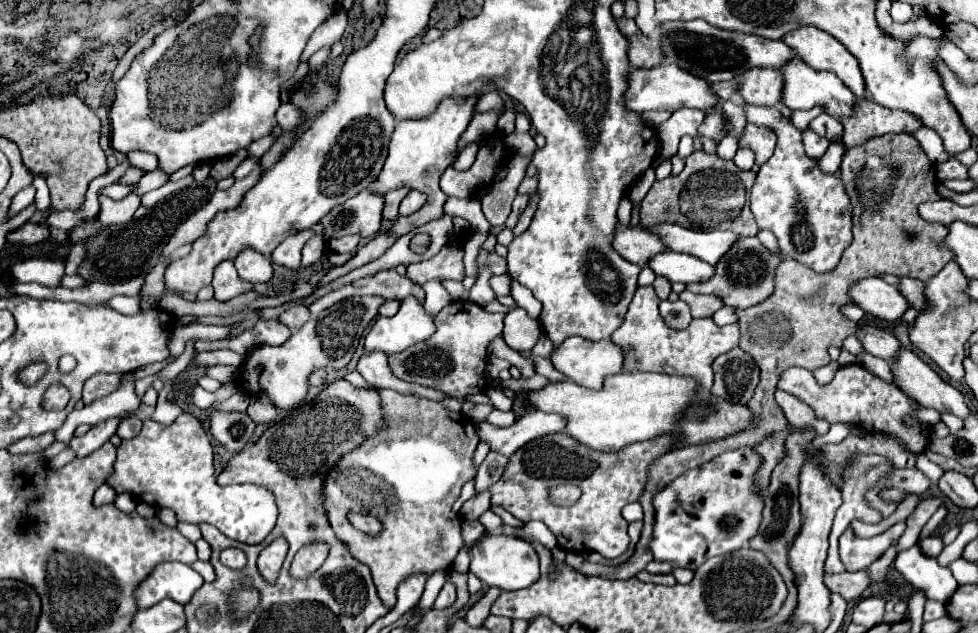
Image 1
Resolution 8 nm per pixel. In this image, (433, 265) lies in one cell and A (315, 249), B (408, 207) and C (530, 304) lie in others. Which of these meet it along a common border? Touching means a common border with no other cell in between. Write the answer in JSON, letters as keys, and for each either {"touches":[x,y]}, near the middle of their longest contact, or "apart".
{"A":"apart","B":"apart","C":"apart"}

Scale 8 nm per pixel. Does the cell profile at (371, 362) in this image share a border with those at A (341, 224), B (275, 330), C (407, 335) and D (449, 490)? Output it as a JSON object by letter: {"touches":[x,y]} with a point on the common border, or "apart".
{"A":"apart","B":"apart","C":{"touches":[379,351]},"D":{"touches":[410,394]}}

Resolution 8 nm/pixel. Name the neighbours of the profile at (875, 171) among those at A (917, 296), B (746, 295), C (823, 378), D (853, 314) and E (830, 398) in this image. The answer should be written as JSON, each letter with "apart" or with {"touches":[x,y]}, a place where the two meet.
{"A":{"touches":[913,278]},"B":{"touches":[771,292]},"C":{"touches":[821,366]},"D":{"touches":[846,316]},"E":{"touches":[791,367]}}

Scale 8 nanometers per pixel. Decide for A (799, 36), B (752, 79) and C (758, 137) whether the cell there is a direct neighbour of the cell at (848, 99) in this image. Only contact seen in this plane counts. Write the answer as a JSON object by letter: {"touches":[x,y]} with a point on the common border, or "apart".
{"A":{"touches":[828,71]},"B":{"touches":[783,84]},"C":"apart"}

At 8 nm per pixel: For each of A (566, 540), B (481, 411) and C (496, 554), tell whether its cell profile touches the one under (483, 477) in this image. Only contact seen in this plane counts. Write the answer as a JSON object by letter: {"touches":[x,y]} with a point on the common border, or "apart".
{"A":{"touches":[501,474]},"B":"apart","C":"apart"}

